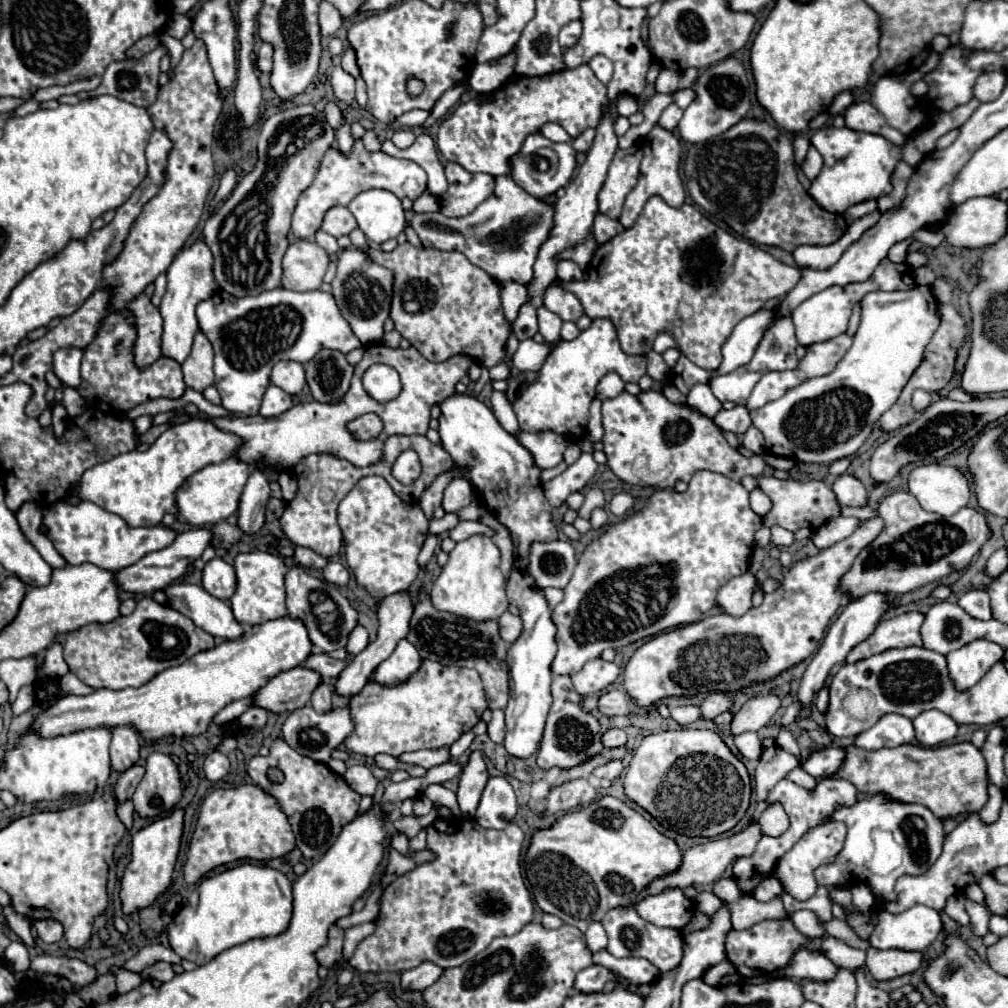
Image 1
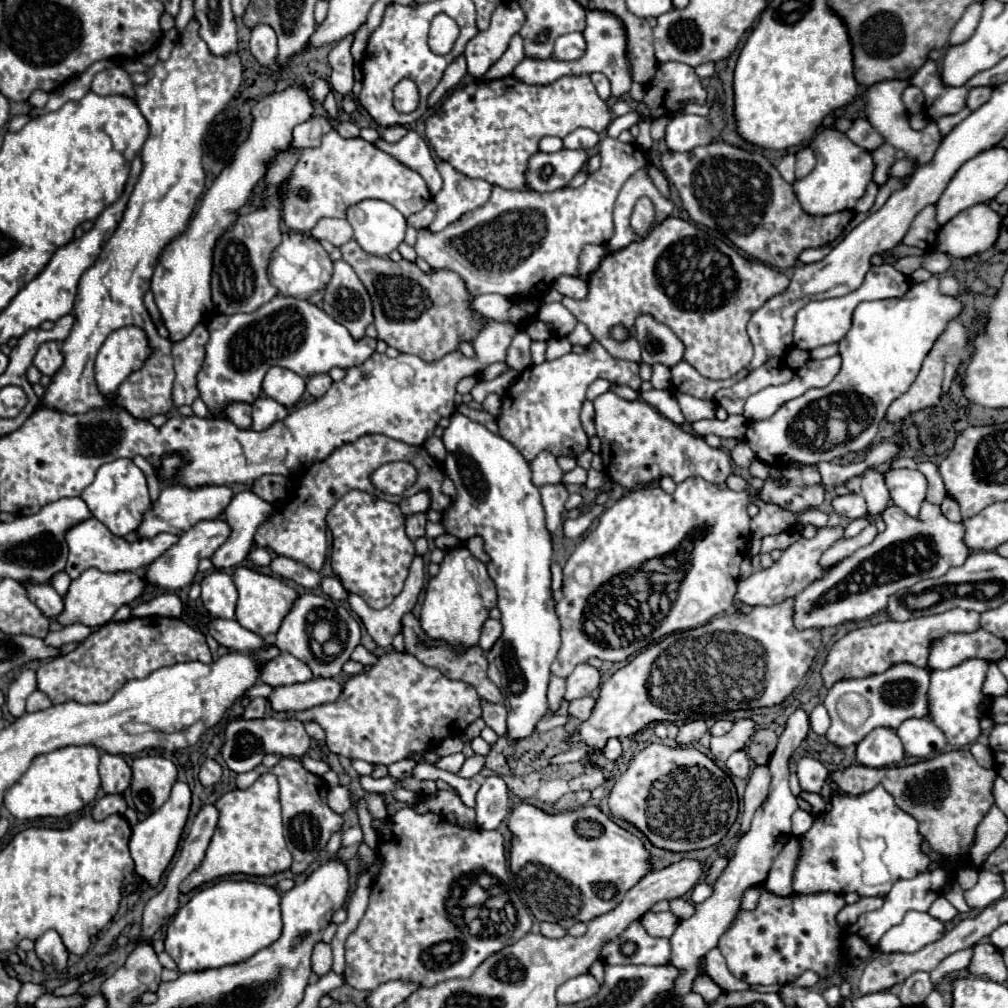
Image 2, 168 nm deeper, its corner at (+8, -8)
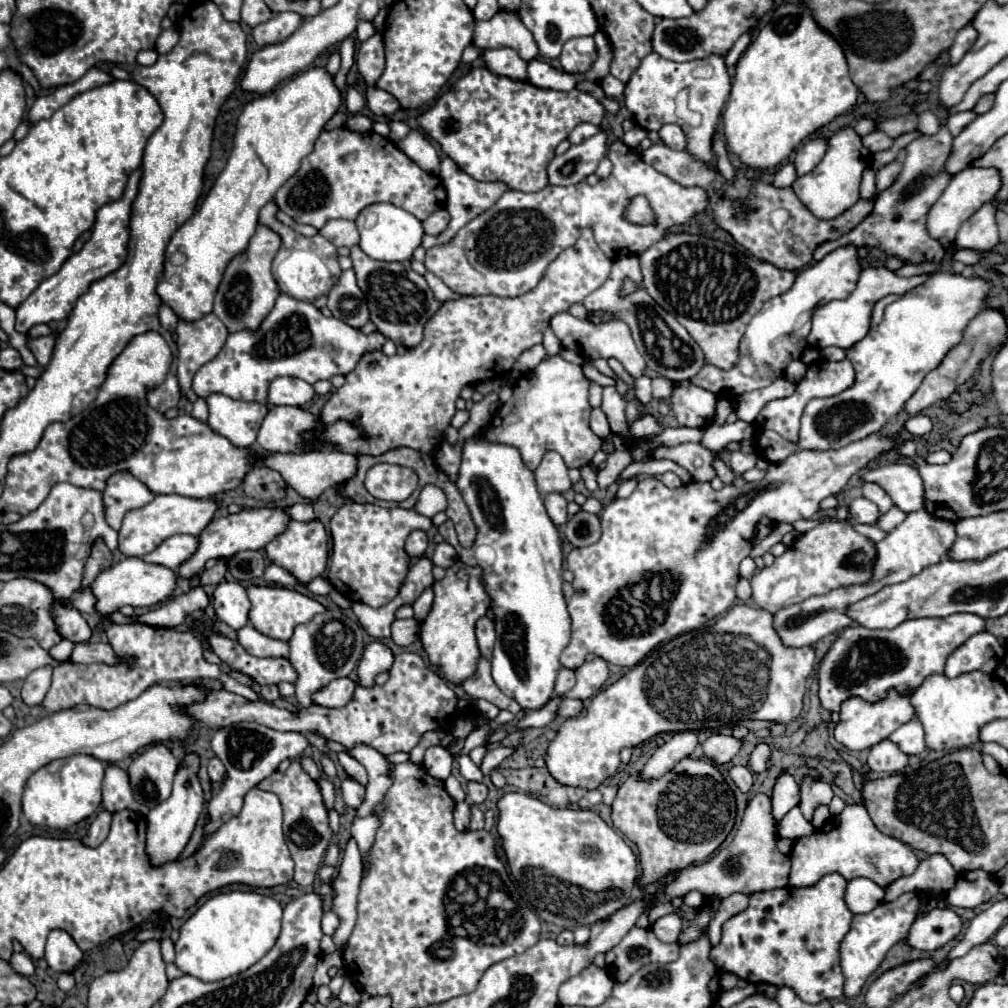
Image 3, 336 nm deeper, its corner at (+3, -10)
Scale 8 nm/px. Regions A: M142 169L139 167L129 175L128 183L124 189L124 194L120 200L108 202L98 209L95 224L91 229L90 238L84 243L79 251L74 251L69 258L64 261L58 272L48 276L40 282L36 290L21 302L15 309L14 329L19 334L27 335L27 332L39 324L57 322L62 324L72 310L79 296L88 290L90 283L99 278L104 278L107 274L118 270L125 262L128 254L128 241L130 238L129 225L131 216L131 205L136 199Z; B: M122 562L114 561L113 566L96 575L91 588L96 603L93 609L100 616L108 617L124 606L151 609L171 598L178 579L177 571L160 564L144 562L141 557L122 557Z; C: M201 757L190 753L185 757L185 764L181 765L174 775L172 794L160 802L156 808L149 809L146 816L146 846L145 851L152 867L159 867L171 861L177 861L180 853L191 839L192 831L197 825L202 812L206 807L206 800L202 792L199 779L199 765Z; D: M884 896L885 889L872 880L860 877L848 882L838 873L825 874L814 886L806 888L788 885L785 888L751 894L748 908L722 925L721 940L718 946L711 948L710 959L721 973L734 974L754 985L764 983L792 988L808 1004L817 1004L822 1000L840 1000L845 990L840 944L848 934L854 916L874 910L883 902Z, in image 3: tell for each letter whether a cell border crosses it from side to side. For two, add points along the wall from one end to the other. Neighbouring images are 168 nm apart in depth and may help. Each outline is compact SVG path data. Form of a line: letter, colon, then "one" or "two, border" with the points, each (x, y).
A: one
B: one
C: one
D: two, border (848, 882), (844, 892), (845, 904), (855, 914)

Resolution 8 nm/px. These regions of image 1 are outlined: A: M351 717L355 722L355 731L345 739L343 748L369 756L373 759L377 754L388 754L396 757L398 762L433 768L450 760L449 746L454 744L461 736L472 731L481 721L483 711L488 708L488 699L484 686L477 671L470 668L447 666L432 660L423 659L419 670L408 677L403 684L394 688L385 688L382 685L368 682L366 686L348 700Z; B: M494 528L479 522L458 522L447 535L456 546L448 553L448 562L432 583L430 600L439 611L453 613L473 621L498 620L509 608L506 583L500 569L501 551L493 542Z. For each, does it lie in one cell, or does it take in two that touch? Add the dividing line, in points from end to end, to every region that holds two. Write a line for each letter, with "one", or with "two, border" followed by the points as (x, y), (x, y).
A: two, border (448, 749), (446, 747), (422, 748), (402, 751), (395, 756)
B: two, border (488, 536), (482, 532), (474, 532), (470, 536), (455, 542)

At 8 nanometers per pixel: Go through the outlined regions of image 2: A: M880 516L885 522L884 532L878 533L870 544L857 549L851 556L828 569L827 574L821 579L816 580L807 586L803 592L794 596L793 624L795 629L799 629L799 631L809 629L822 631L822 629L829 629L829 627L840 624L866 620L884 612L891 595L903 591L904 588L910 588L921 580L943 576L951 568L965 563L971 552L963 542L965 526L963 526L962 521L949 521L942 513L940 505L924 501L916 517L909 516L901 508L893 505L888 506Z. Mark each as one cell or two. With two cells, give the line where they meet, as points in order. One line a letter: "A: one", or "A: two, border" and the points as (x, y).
A: one

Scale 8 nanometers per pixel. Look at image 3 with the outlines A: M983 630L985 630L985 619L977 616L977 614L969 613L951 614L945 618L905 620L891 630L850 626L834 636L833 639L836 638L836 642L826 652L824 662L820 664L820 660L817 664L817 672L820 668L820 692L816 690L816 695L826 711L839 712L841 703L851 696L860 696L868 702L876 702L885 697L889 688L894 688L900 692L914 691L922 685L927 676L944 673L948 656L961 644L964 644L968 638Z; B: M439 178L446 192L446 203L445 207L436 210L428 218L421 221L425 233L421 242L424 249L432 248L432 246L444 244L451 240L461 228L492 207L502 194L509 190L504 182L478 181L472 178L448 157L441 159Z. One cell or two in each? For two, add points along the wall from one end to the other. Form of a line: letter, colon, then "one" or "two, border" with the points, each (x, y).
A: one
B: two, border (445, 207), (449, 214), (447, 225), (439, 233), (425, 234)

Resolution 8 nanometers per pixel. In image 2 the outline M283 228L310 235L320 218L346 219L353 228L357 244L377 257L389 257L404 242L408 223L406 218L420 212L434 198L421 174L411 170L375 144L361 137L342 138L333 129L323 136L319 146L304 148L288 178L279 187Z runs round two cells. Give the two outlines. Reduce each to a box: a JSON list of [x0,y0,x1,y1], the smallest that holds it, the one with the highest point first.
[[279,129,434,235],[346,199,408,257]]

